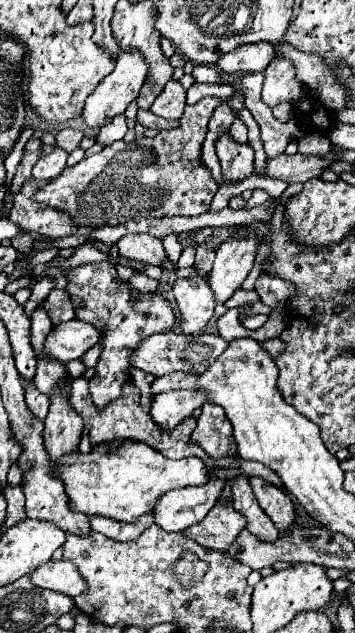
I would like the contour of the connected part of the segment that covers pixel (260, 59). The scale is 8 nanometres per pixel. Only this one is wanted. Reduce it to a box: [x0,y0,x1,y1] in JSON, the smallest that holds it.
[218,42,274,74]

